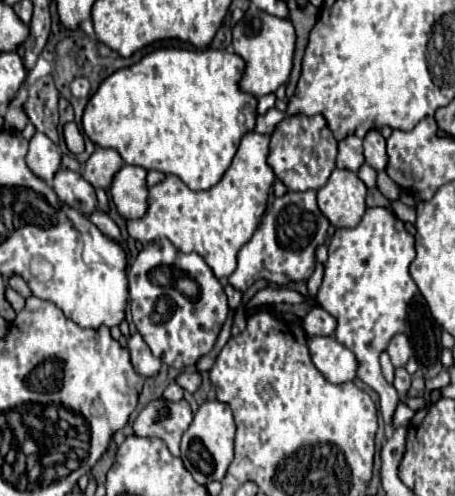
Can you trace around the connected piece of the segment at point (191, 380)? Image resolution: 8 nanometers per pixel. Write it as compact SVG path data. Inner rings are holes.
M182 372L177 378L176 382L190 393L195 393L201 386L202 380L197 372Z

